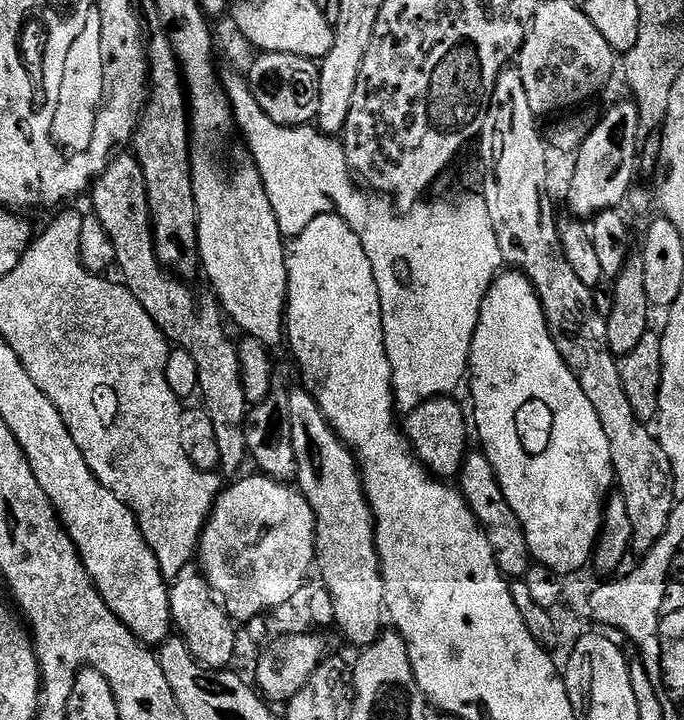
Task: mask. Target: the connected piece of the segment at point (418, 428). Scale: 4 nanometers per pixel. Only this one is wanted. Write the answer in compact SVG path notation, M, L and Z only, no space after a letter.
M438 396L422 402L422 406L413 408L407 413L402 428L420 461L432 474L444 480L457 477L464 466L464 459L468 455L468 432L470 436L470 422L467 411L454 400L452 396Z

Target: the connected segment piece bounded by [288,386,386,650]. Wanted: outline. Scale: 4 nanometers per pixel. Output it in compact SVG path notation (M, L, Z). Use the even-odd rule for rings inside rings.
M303 386L293 387L288 394L290 410L290 430L294 442L296 459L295 483L298 490L310 502L316 519L316 559L315 571L320 571L324 579L323 591L333 604L335 627L356 647L363 650L382 635L386 624L386 605L384 602L384 575L380 569L380 555L376 549L376 522L372 519L372 507L364 493L364 482L360 478L360 465L352 455L352 449L336 434L332 423L322 414L318 402Z

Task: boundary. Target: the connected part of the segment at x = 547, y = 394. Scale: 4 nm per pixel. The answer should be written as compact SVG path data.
M505 271L503 274L497 275L496 281L490 286L490 290L482 302L478 326L474 330L466 376L470 384L472 380L473 404L472 408L470 406L470 416L474 421L475 435L476 432L480 435L481 445L479 444L479 447L488 457L490 466L502 486L502 494L506 494L506 502L510 502L510 510L514 510L514 514L518 514L518 522L522 522L528 543L528 552L533 561L561 574L576 572L579 568L586 567L587 564L589 567L596 550L596 542L600 538L600 527L604 524L606 497L614 488L610 438L606 438L606 430L602 430L602 422L598 422L598 413L594 411L594 406L590 406L590 398L586 398L578 378L570 370L570 366L566 366L562 354L558 354L558 346L554 346L554 338L548 329L542 302L538 298L535 286L528 281L523 272Z

